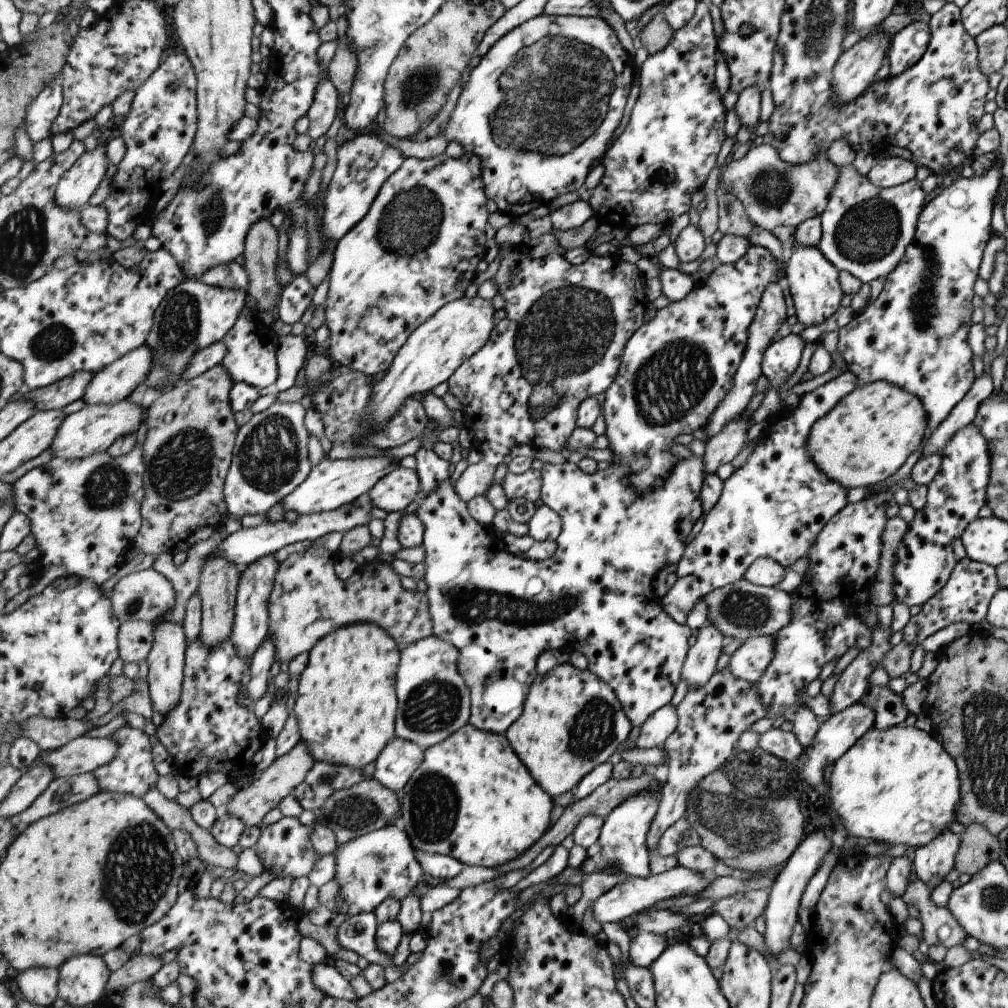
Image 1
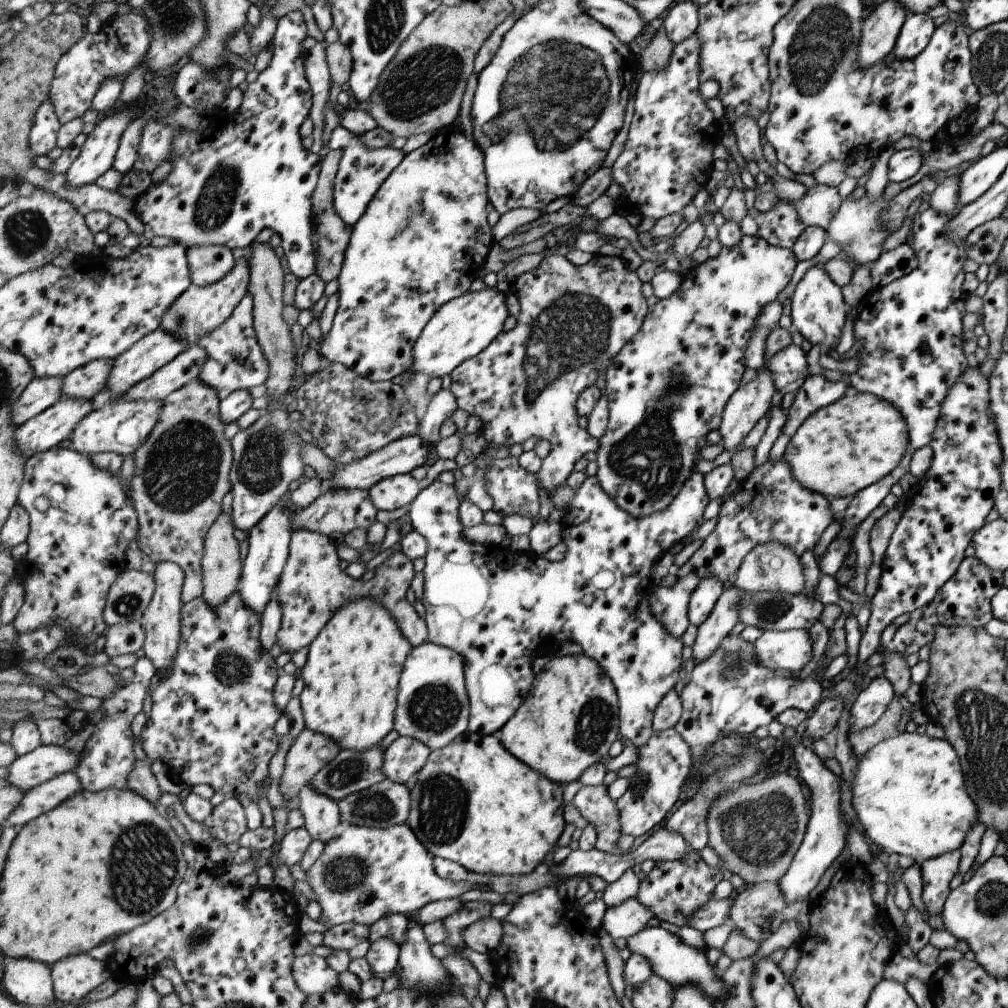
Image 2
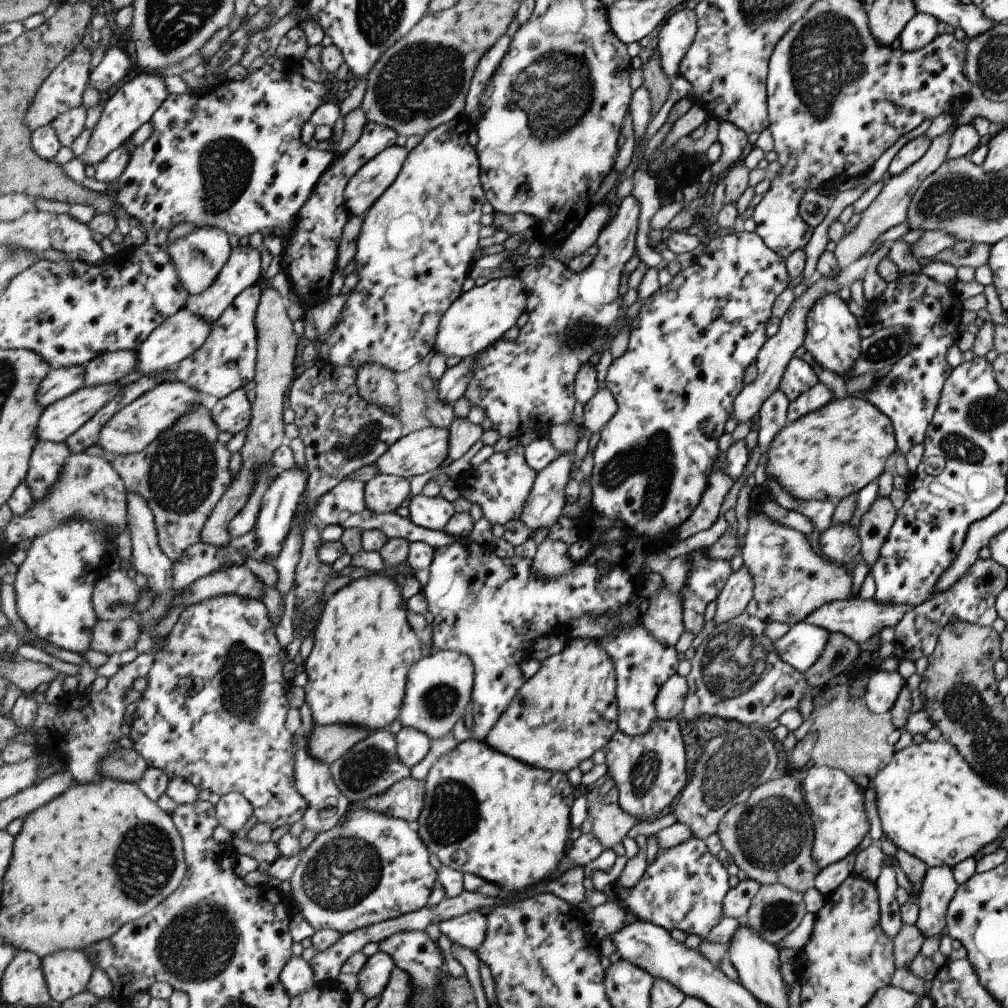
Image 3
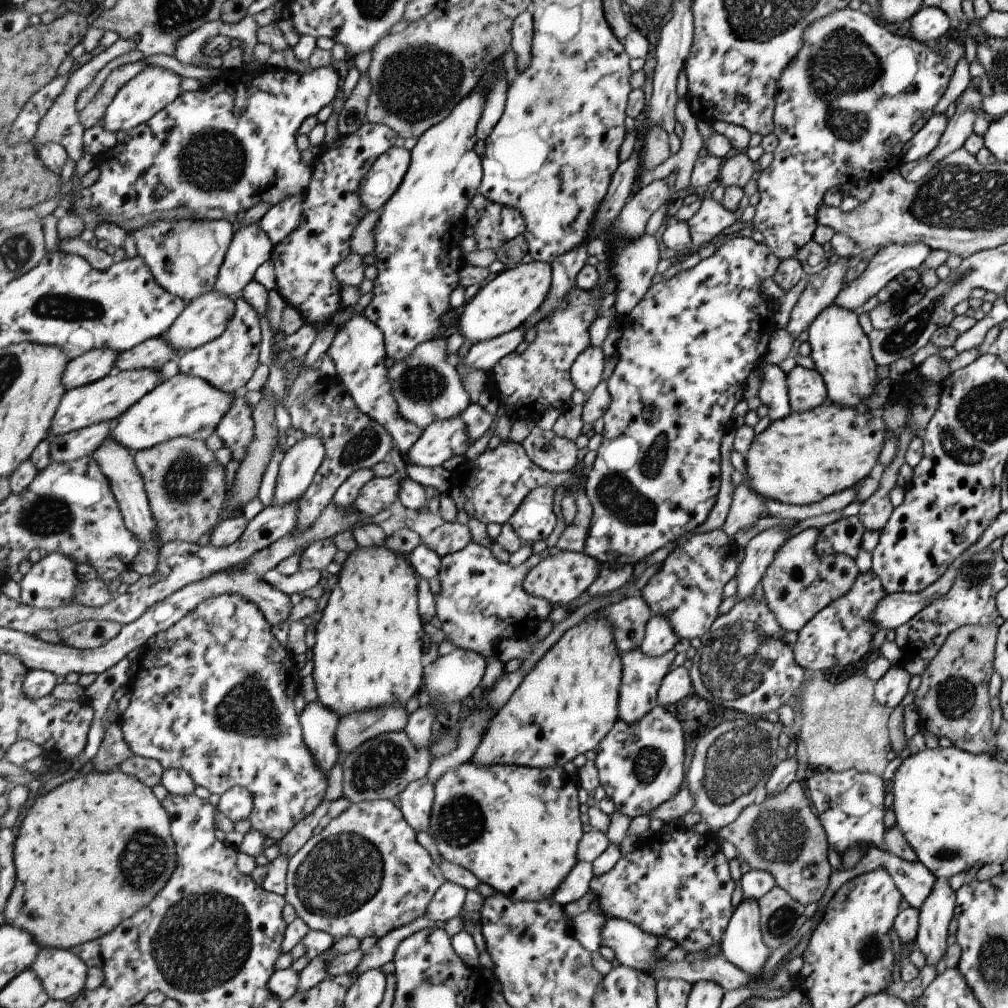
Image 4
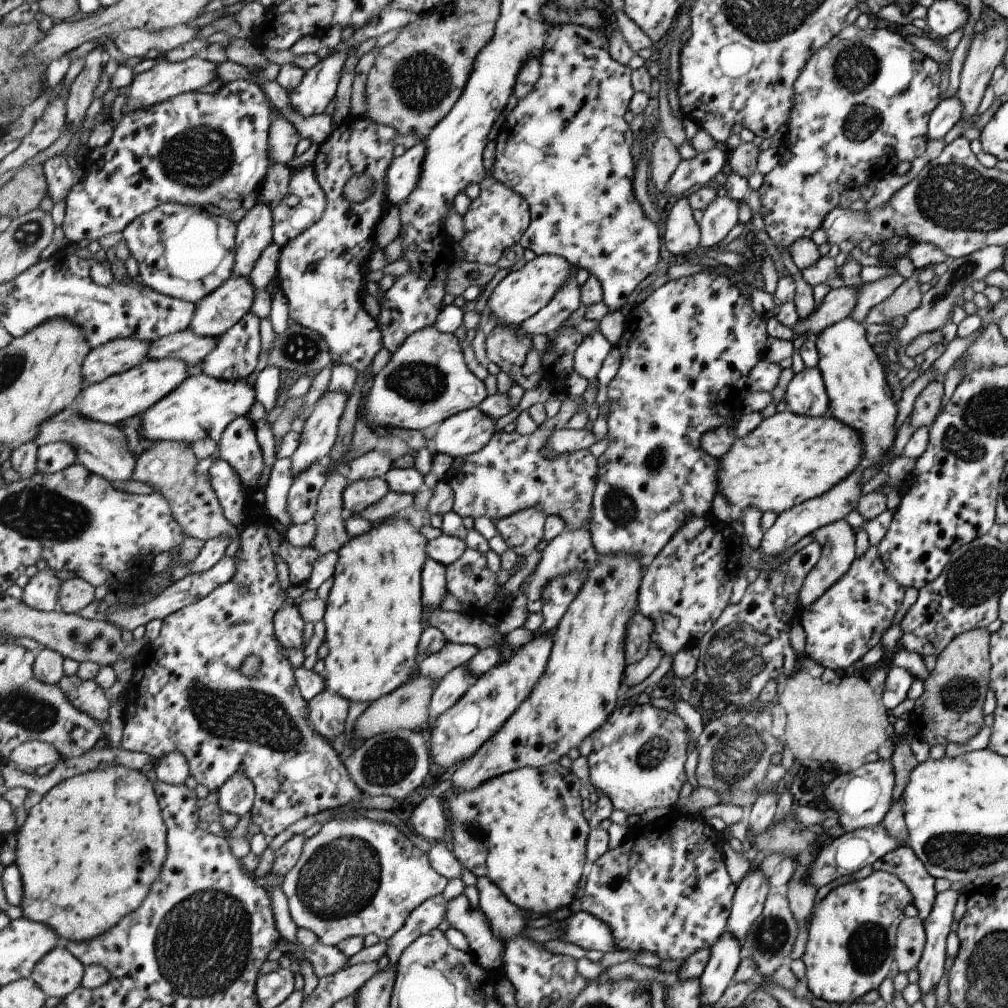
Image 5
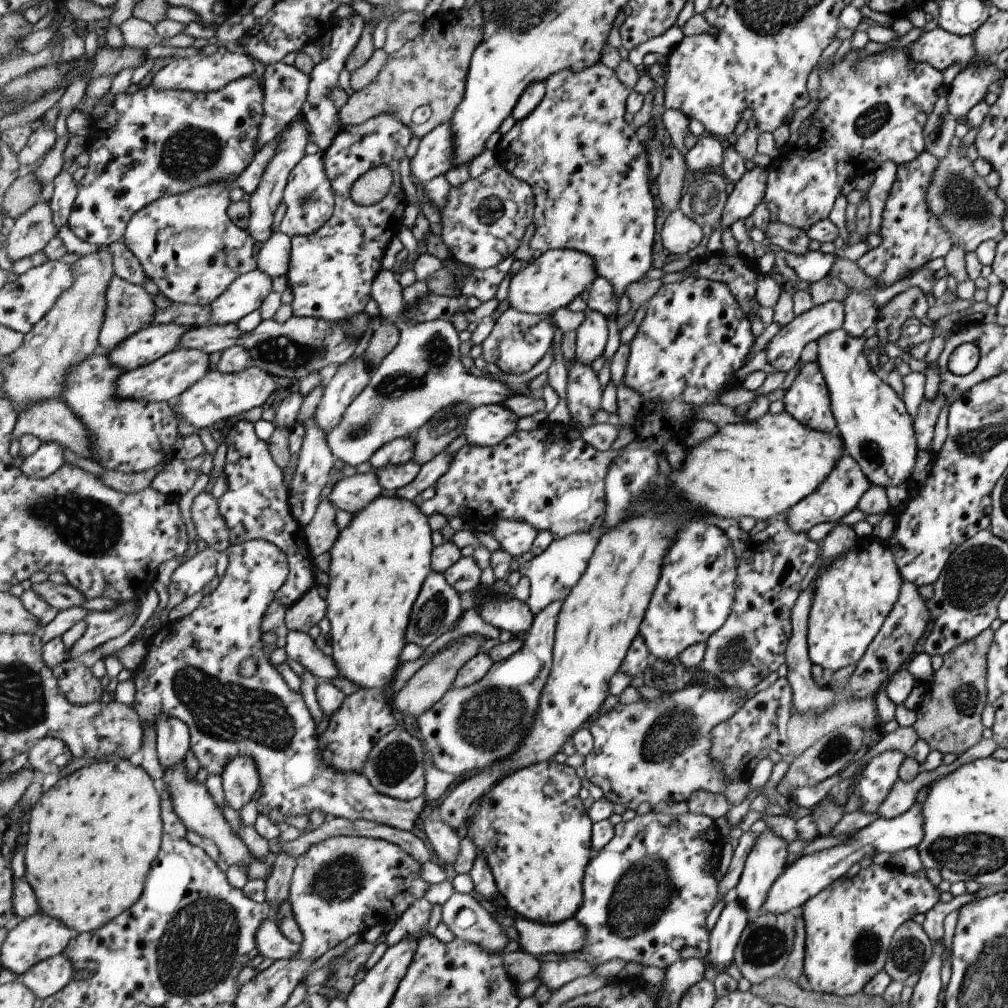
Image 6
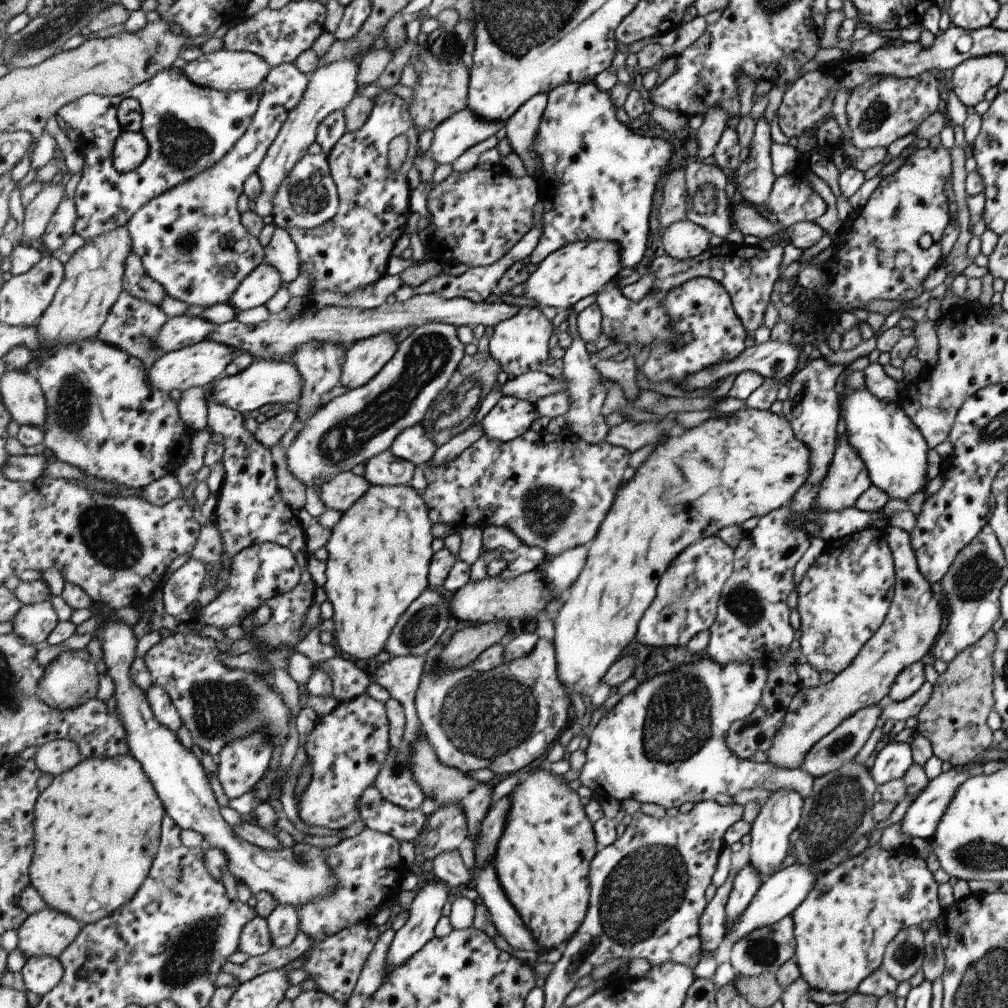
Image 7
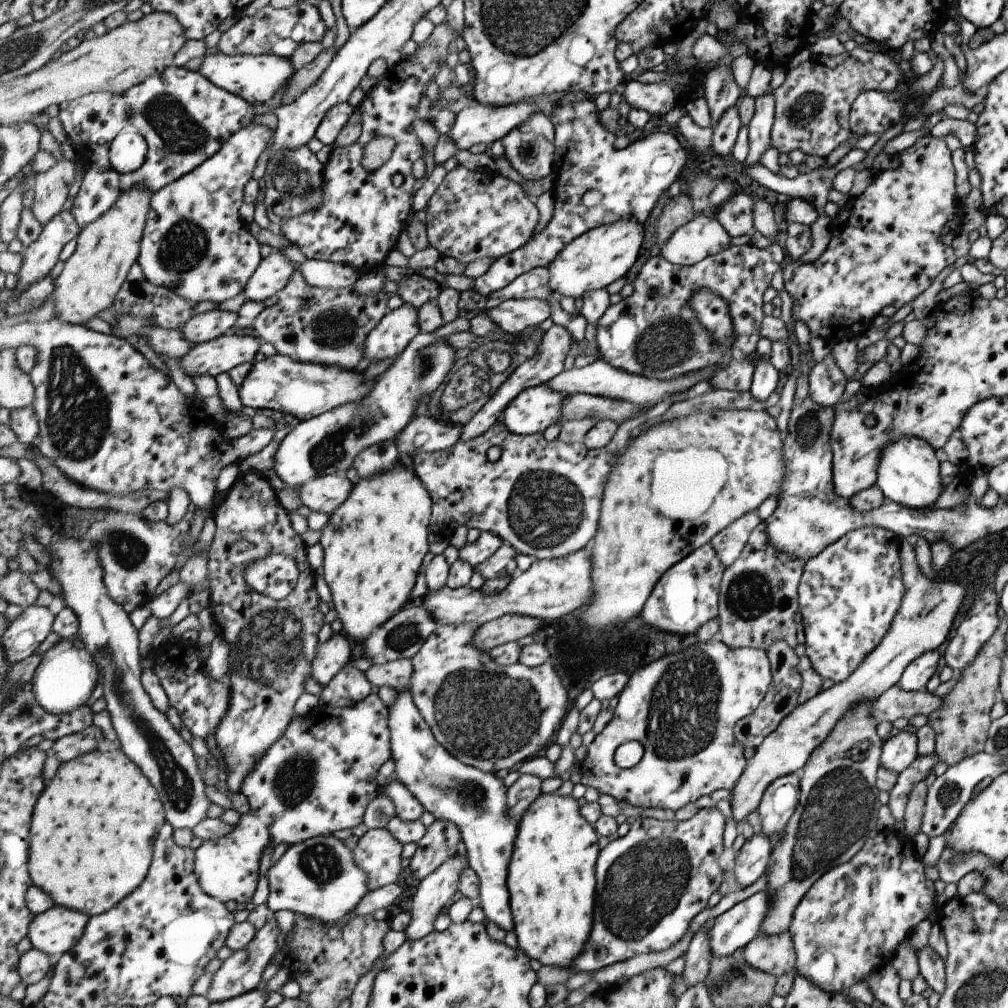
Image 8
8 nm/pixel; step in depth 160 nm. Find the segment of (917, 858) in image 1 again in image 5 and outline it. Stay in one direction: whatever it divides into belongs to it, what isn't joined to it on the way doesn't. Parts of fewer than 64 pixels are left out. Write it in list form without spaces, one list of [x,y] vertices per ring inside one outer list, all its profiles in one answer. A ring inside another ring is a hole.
[[[946,889],[935,895],[931,912],[922,921],[924,926],[924,947],[916,969],[918,978],[916,985],[921,996],[927,992],[933,992],[939,978],[943,976],[947,968],[947,956],[945,954],[945,938],[951,932],[953,922],[953,907],[957,900],[957,892]]]

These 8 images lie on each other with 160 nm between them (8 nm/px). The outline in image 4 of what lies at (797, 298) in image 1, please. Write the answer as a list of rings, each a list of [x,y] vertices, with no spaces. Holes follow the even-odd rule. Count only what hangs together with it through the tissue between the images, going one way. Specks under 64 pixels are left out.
[[[832,303],[809,324],[807,335],[805,342],[809,344],[809,356],[815,365],[814,370],[821,376],[831,403],[839,404],[841,408],[855,408],[857,412],[868,412],[865,402],[878,379],[875,378],[876,366],[871,358],[867,335],[863,334],[858,317],[853,311]]]

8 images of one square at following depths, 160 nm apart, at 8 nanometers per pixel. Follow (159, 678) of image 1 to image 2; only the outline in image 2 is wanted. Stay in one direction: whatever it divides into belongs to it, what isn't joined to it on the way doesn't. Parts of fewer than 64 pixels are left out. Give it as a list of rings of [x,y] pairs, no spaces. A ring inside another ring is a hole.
[[[161,562],[155,568],[155,596],[151,600],[150,606],[146,608],[146,614],[142,618],[142,626],[146,631],[146,642],[144,645],[144,652],[146,657],[155,664],[158,670],[158,675],[165,676],[165,672],[171,668],[177,652],[179,652],[179,644],[181,644],[181,636],[183,632],[181,621],[181,612],[183,603],[181,602],[181,588],[183,588],[183,580],[185,574],[181,570],[179,564],[173,562]]]

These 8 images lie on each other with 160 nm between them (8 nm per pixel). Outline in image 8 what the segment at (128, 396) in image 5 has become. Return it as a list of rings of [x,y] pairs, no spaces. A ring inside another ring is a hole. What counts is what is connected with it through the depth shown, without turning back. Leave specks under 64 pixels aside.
[[[228,332],[214,340],[197,344],[189,354],[179,358],[179,364],[191,376],[209,374],[216,378],[245,362],[255,364],[255,356],[262,342],[257,335],[241,336]]]

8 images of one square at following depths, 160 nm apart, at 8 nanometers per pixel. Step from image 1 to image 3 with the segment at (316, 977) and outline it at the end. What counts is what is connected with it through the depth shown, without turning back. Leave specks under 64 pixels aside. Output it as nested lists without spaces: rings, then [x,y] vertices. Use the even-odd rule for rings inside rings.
[[[296,956],[287,964],[286,969],[282,971],[281,982],[283,982],[283,986],[287,988],[291,997],[303,994],[303,992],[315,988],[320,983],[315,978],[311,961]]]

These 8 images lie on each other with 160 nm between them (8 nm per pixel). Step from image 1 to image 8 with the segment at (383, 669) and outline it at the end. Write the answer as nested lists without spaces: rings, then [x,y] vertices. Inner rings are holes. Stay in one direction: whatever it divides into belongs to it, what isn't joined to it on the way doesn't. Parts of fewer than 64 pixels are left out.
[[[403,465],[389,472],[375,474],[355,484],[351,498],[331,512],[331,520],[323,532],[320,544],[324,547],[324,579],[328,585],[337,617],[343,630],[357,648],[367,642],[375,630],[386,625],[397,613],[412,603],[411,592],[417,584],[423,560],[430,551],[429,536],[434,502],[416,470]]]

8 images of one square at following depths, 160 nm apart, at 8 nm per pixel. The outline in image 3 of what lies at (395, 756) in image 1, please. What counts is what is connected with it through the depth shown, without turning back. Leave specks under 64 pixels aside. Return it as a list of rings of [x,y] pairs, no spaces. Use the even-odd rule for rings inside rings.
[[[403,727],[397,734],[397,756],[409,769],[421,764],[431,752],[431,740],[417,728]]]

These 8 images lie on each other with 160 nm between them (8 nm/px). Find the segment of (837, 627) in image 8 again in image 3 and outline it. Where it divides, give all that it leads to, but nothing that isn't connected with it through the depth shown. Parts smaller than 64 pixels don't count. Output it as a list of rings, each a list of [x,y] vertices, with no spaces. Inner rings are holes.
[[[797,622],[781,638],[771,642],[775,654],[799,673],[804,673],[823,651],[829,632],[805,622]]]

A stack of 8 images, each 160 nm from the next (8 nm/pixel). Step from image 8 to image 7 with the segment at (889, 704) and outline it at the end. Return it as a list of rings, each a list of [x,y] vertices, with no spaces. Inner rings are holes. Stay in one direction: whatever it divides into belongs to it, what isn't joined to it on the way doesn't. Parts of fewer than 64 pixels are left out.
[[[881,702],[862,708],[842,720],[807,751],[800,768],[806,770],[806,773],[809,773],[813,778],[817,778],[829,774],[831,770],[838,769],[845,761],[851,761],[855,754],[861,750],[861,746],[865,744],[869,734],[873,732],[883,705],[884,702]]]

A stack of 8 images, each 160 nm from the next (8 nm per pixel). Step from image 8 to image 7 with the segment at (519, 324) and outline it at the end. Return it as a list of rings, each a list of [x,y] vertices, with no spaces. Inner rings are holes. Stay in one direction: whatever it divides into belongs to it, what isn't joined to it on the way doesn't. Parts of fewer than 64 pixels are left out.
[[[414,295],[407,301],[385,303],[372,309],[325,307],[317,310],[311,316],[299,317],[291,321],[282,321],[275,316],[270,316],[267,320],[254,325],[242,323],[238,318],[235,318],[219,325],[218,329],[207,339],[227,343],[237,350],[248,351],[255,358],[257,357],[257,360],[287,359],[293,361],[292,356],[295,349],[306,342],[338,342],[349,350],[357,341],[389,331],[397,334],[405,328],[417,328],[427,323],[446,323],[456,327],[468,325],[471,328],[479,326],[479,324],[484,327],[496,327],[517,316],[521,309],[519,306],[500,301],[493,303],[484,300],[472,302],[463,297],[446,299],[437,295]]]

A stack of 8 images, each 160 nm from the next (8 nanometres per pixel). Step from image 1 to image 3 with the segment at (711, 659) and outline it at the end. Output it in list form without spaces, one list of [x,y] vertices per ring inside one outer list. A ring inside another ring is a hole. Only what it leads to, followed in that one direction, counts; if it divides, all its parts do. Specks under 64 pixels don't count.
[[[741,566],[727,578],[719,595],[715,598],[715,626],[733,620],[744,612],[745,607],[752,599],[753,582],[751,574],[747,574],[747,568]]]

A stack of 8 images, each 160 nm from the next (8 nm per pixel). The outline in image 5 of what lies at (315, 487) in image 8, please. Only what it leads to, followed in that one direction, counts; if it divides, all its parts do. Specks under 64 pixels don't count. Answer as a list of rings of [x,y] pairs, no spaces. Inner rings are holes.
[[[384,477],[350,482],[343,493],[344,506],[348,514],[359,515],[382,501],[390,492],[390,483]]]

